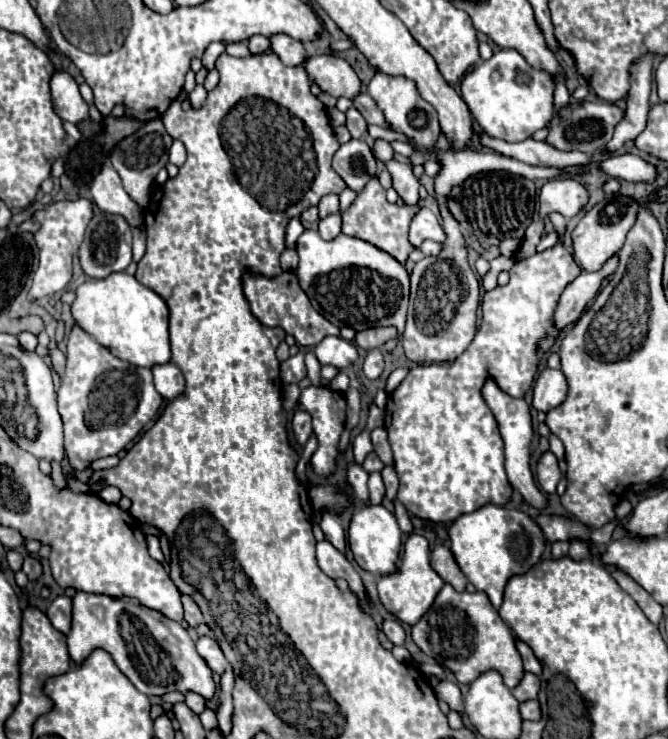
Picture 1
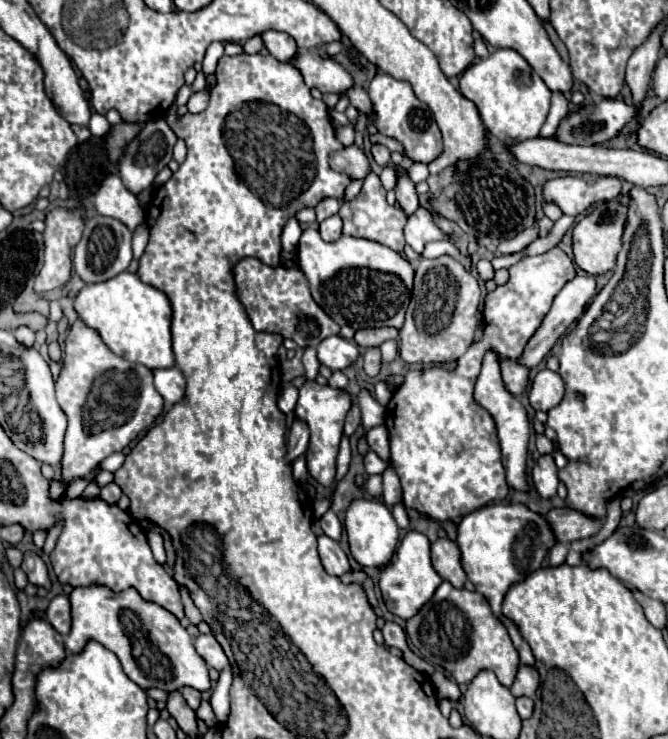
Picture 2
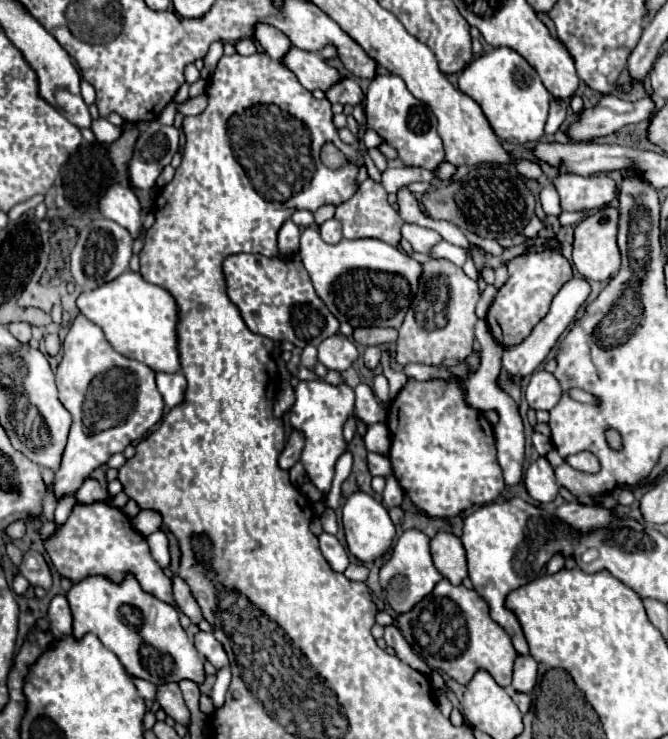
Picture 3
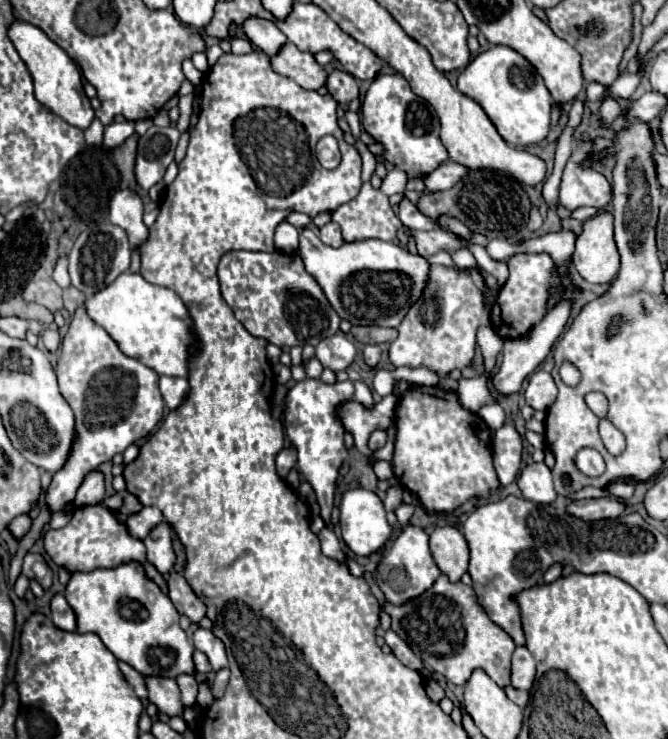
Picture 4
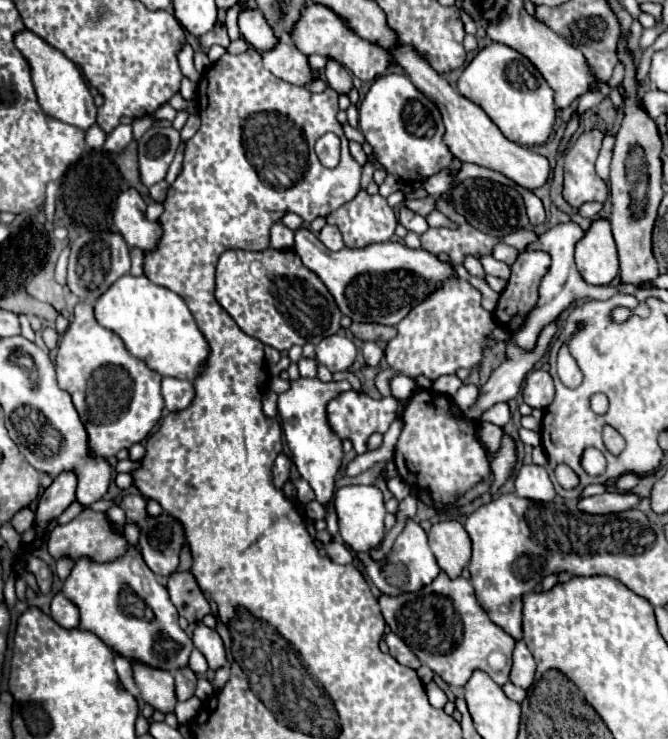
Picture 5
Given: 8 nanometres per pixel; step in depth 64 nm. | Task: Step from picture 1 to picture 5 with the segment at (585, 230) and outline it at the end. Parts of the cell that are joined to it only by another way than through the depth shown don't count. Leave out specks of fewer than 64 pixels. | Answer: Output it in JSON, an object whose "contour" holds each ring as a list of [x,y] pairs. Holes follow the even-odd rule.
{"contour":[[[594,220],[584,232],[582,240],[578,240],[576,266],[580,276],[594,286],[610,284],[618,276],[618,254],[610,220]]]}

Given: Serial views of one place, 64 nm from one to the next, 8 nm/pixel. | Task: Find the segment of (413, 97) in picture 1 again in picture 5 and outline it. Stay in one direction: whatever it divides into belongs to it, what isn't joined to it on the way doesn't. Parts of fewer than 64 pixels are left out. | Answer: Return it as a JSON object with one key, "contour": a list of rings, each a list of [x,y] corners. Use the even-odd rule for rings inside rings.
{"contour":[[[384,74],[370,86],[358,106],[360,130],[374,148],[376,162],[388,172],[398,174],[404,182],[424,182],[444,168],[452,168],[452,154],[442,134],[444,124],[438,108],[410,82],[404,74]]]}

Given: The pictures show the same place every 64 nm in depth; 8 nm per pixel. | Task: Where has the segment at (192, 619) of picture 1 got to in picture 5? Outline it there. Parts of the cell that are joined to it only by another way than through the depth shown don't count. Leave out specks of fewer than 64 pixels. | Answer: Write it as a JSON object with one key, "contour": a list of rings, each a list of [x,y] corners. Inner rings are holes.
{"contour":[[[190,572],[170,574],[166,588],[178,614],[184,616],[188,622],[198,624],[206,614],[210,614],[210,606]]]}

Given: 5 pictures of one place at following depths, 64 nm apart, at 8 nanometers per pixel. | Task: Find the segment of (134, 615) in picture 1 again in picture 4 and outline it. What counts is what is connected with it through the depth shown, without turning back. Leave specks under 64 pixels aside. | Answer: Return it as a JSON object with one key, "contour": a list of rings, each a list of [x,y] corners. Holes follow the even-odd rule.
{"contour":[[[122,564],[114,570],[94,570],[94,572],[76,572],[72,574],[66,592],[68,604],[76,614],[76,630],[80,634],[94,632],[100,636],[104,646],[122,662],[130,664],[142,676],[158,678],[176,678],[180,674],[194,674],[194,646],[188,640],[186,632],[178,624],[178,612],[170,598],[160,592],[160,588],[150,582],[140,564]]]}

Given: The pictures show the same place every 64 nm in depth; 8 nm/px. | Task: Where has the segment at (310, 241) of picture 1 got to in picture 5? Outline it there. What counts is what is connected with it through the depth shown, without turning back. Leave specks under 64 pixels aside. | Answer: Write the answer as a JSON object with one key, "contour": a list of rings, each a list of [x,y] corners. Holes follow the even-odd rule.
{"contour":[[[296,230],[298,256],[320,280],[326,284],[340,312],[352,322],[370,322],[396,326],[416,304],[430,296],[440,282],[454,274],[450,264],[440,262],[434,254],[422,248],[412,250],[400,242],[378,242],[366,248],[342,248],[338,252],[328,250],[312,230]]]}

